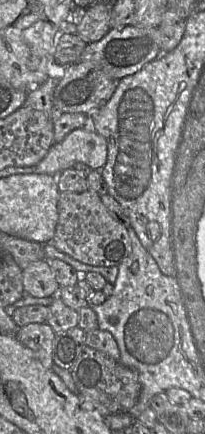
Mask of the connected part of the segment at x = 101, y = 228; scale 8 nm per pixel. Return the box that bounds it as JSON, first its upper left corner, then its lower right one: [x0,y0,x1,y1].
[51,191,131,266]

